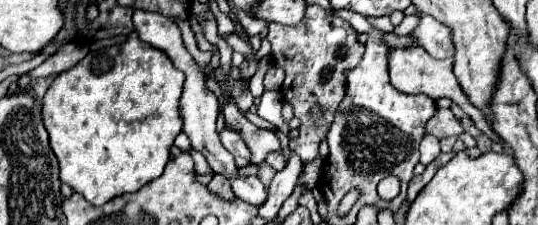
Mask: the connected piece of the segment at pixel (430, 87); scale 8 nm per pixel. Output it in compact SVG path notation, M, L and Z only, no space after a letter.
M412 47L412 49L392 49L390 51L390 83L402 91L402 93L424 93L432 99L442 99L442 97L448 97L452 99L456 105L460 105L460 109L474 121L474 125L484 133L488 135L492 141L496 143L502 143L502 139L490 129L490 123L486 121L486 115L480 113L480 109L476 109L468 97L464 95L464 91L460 89L454 73L452 73L452 65L454 61L452 59L434 59L430 57L424 49L420 47Z

